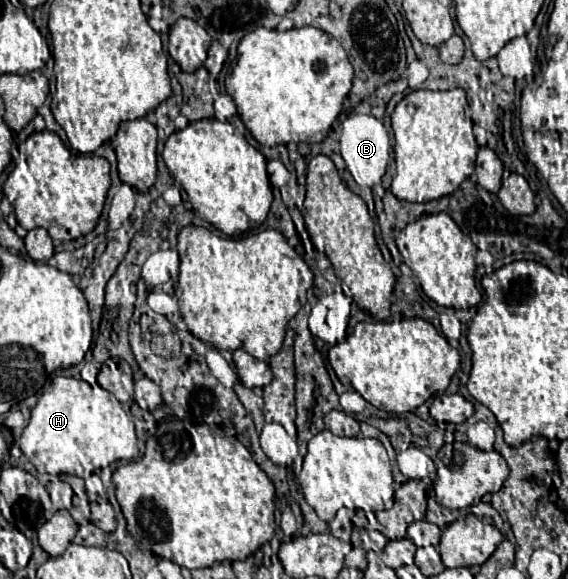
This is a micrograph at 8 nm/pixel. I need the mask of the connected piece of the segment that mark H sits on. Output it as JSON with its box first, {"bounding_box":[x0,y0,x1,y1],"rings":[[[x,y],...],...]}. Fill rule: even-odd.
{"bounding_box":[20,375,138,479],"rings":[[[64,375],[54,377],[40,395],[22,433],[20,449],[38,469],[44,467],[50,475],[68,473],[82,479],[114,461],[138,457],[134,421],[126,415],[120,401],[100,385],[92,387],[82,379]]]}

